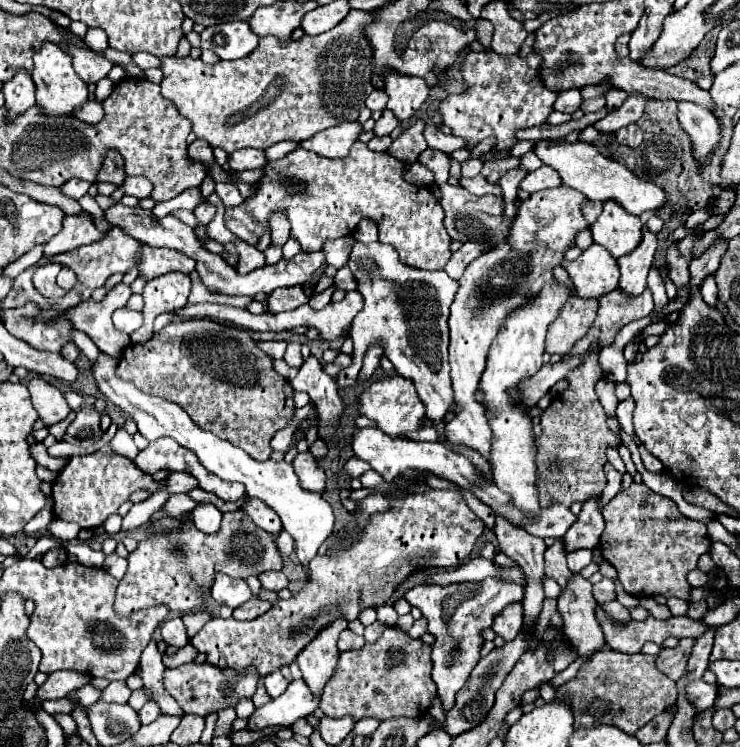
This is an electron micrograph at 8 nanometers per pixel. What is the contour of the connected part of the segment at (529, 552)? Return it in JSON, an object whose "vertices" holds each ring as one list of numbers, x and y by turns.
{"vertices":[[496,517,496,539,498,539,498,545,500,545,500,551,504,555,508,555,512,561,516,561,522,571,526,573,526,597,522,601,522,607,524,607,524,625,522,629,534,629,534,621,538,621,538,613,542,611,542,601,544,601,544,593,542,593,542,577,544,577,544,563,542,563,542,555,546,551,546,545,540,537,534,537,530,533,526,533,524,529,508,523,504,517]]}

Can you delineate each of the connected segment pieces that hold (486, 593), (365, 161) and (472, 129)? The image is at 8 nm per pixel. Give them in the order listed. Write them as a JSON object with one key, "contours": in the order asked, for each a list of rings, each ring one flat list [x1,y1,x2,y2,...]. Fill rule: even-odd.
{"contours":[[[488,577,478,583,462,583,462,585,424,585,414,587,406,593,406,601,418,607,428,621,426,633,434,635,432,643,432,679,438,687,438,695,444,707,454,703,454,695,468,681,474,665,480,661,480,647,484,643,482,631,490,629,494,617,502,613,506,605,520,603,524,597,522,585,510,585,508,581,494,581]],[[356,141,350,149,350,153,342,159,326,159,318,153,306,151,306,149,296,149,292,153,288,153,286,157,278,159,278,161,270,161,264,167,264,177,258,183,258,191,252,199,246,199,240,207,234,209,226,209,226,219,234,217,240,223,244,223,250,231,254,231,258,237,268,229,268,217,274,211,286,211,288,219,292,223,292,237,298,239,298,243,302,245,302,251,312,253,312,251,320,251,322,243,326,239,340,239,350,235,356,225,362,219,374,219,380,227,380,241,392,245,398,255,400,261,404,265,416,267,416,269,444,269,444,265,450,259,450,237,446,233,444,227,444,209,440,203,436,203,430,187,426,185,412,185,404,179,404,163,394,159,388,153,376,153,370,151,366,147,366,143],[252,217,258,219,260,223,254,225]],[[470,51,460,69,464,81,468,83,468,91,462,95,448,95,438,107,444,125,452,129,452,135,464,137,470,147,478,145,484,137,494,135,498,145,492,151,508,151,516,143,514,133,518,129,546,123,546,117,552,113,552,103,558,97,556,91,546,89,538,79,540,65,542,57,534,51,528,57,498,55,494,51]]]}

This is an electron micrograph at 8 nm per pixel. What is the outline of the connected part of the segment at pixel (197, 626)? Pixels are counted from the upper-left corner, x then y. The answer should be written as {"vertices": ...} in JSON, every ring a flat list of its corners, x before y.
{"vertices":[[196,611,196,613,182,615,182,621,188,629,188,637,194,637,206,625,206,621,210,621,210,619,212,619,212,615,208,611]]}

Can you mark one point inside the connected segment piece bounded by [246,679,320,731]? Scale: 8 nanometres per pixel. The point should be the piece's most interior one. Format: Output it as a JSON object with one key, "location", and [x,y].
{"location":[297,701]}

